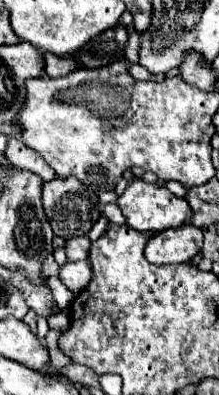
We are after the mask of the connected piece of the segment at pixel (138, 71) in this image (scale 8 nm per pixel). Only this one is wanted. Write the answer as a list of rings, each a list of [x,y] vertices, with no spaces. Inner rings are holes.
[[[139,64],[127,65],[128,72],[137,80],[161,82],[166,78],[165,74],[153,75]]]

